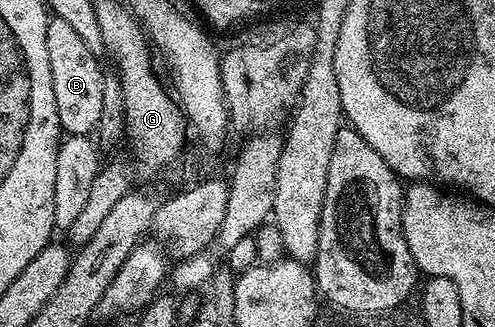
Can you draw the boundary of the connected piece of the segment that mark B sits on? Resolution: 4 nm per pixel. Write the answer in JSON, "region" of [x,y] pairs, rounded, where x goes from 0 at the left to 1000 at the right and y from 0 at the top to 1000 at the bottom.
{"region":[[[111,52],[99,55],[93,76],[93,162],[101,174],[101,235],[109,248],[109,309],[117,321],[123,404],[184,416],[198,382],[198,358],[206,358],[206,260],[214,217],[202,208],[204,183],[176,147],[174,125],[158,113],[141,73]]]}

